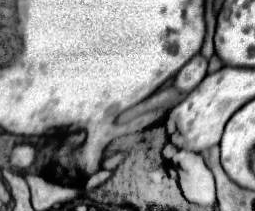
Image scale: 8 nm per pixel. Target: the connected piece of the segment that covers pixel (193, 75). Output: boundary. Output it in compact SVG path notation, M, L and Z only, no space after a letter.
M199 52L177 72L173 88L179 92L191 92L205 76L207 76L207 58Z

